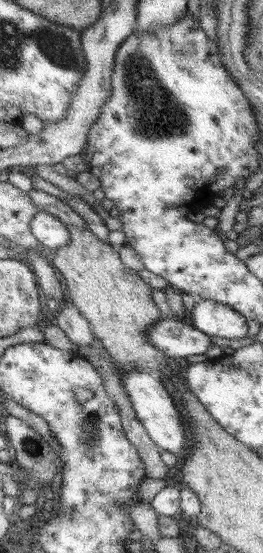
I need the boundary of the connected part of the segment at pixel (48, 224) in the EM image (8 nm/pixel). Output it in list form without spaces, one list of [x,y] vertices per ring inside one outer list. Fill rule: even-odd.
[[[37,211],[34,218],[30,220],[30,229],[44,249],[57,249],[69,244],[70,232],[66,224],[52,214]]]

